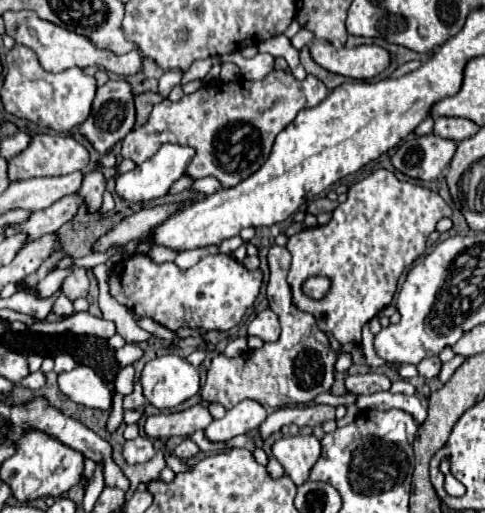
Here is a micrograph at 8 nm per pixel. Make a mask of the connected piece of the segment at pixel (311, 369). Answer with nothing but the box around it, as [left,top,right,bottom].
[201,245,337,409]

